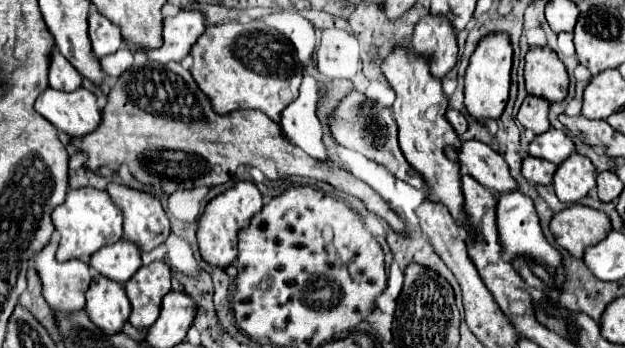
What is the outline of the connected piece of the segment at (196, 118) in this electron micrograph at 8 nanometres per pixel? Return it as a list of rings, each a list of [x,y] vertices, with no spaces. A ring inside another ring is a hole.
[[[147,63],[143,67],[133,65],[127,69],[107,95],[101,125],[87,137],[71,137],[69,143],[87,155],[85,167],[89,171],[99,173],[101,167],[107,167],[111,173],[117,173],[121,165],[127,165],[137,181],[159,187],[167,195],[177,189],[227,183],[243,163],[261,169],[271,181],[287,175],[327,181],[333,187],[359,197],[369,211],[403,233],[401,219],[367,183],[343,169],[329,169],[325,163],[309,157],[303,149],[289,143],[279,125],[265,113],[251,109],[225,115],[213,113],[209,99],[197,87],[191,71],[181,63]],[[139,107],[153,107],[153,113]]]

